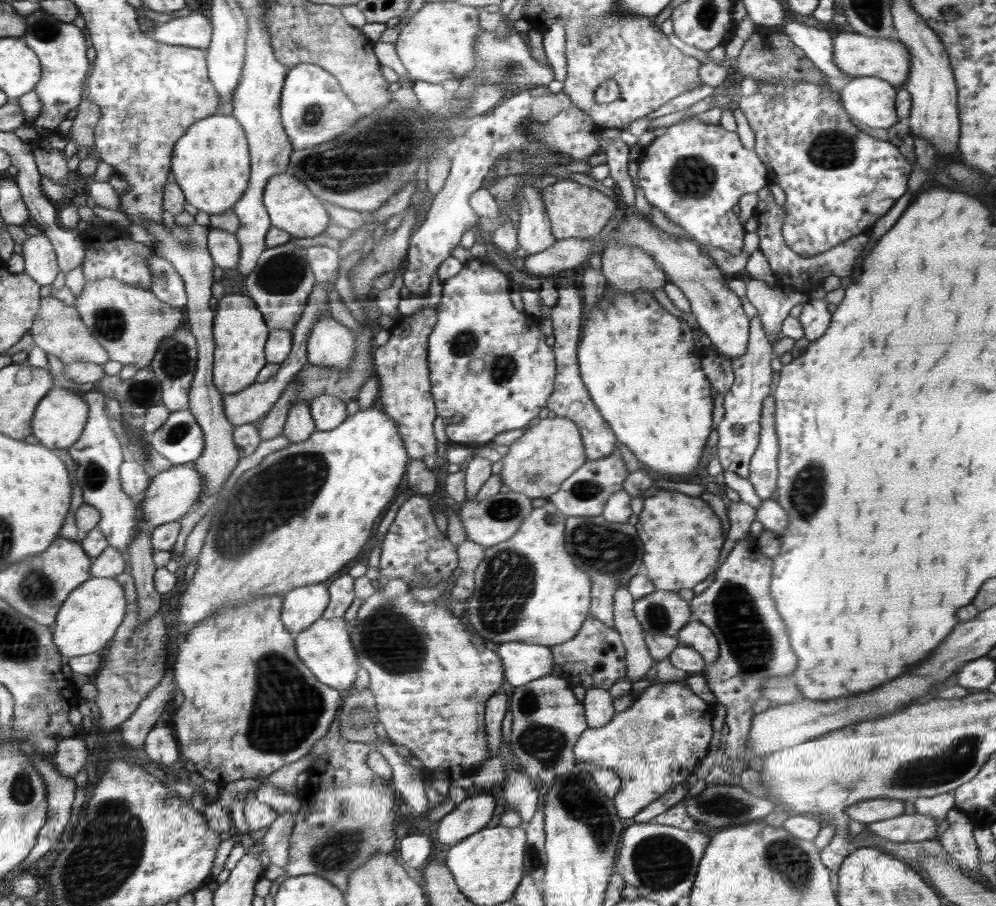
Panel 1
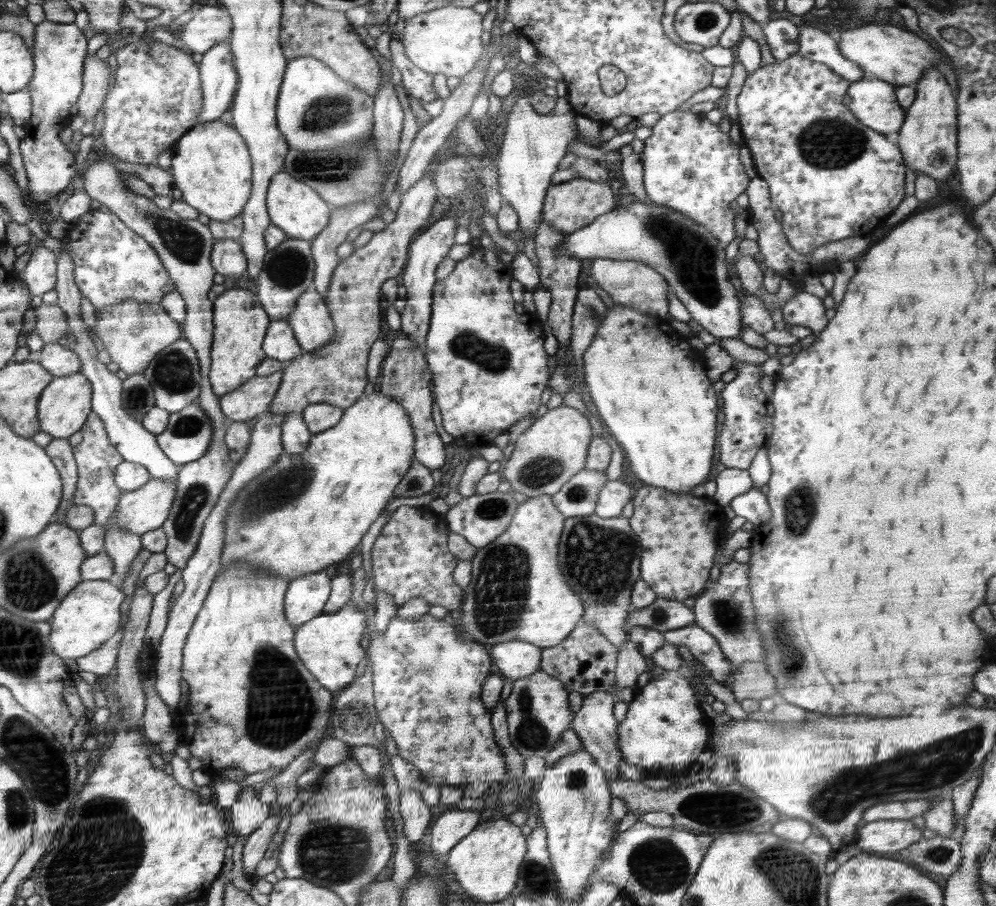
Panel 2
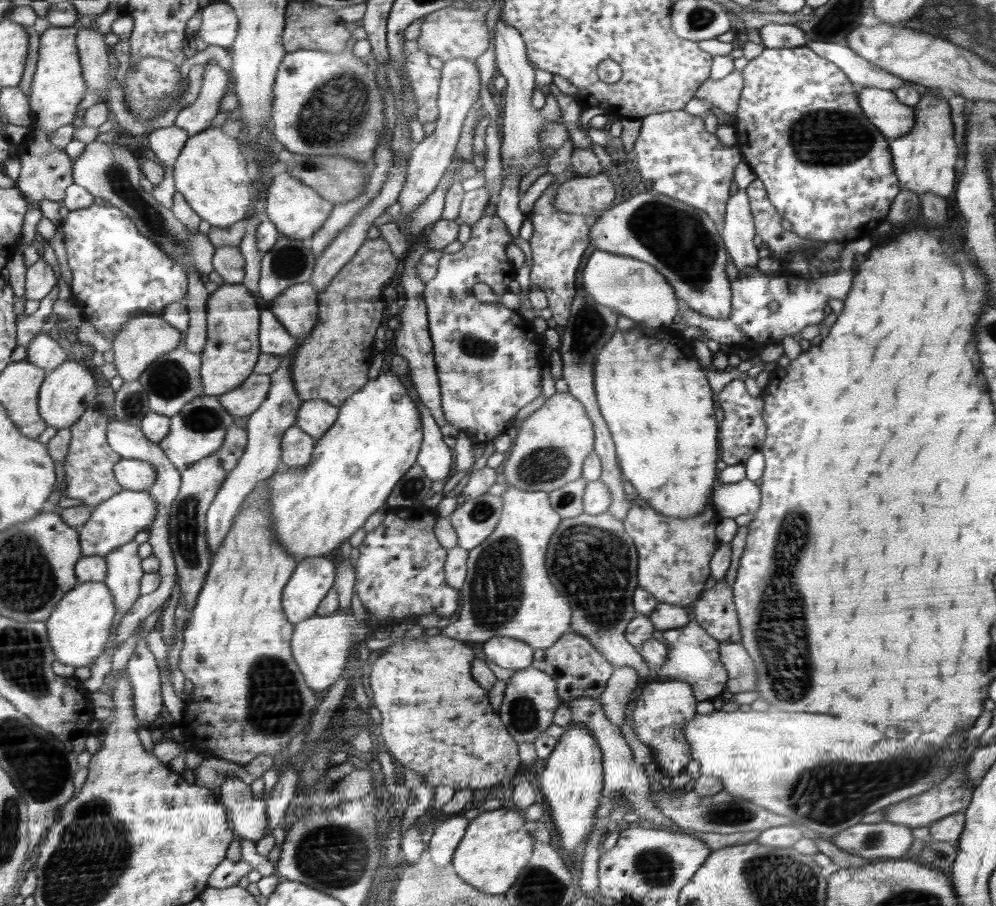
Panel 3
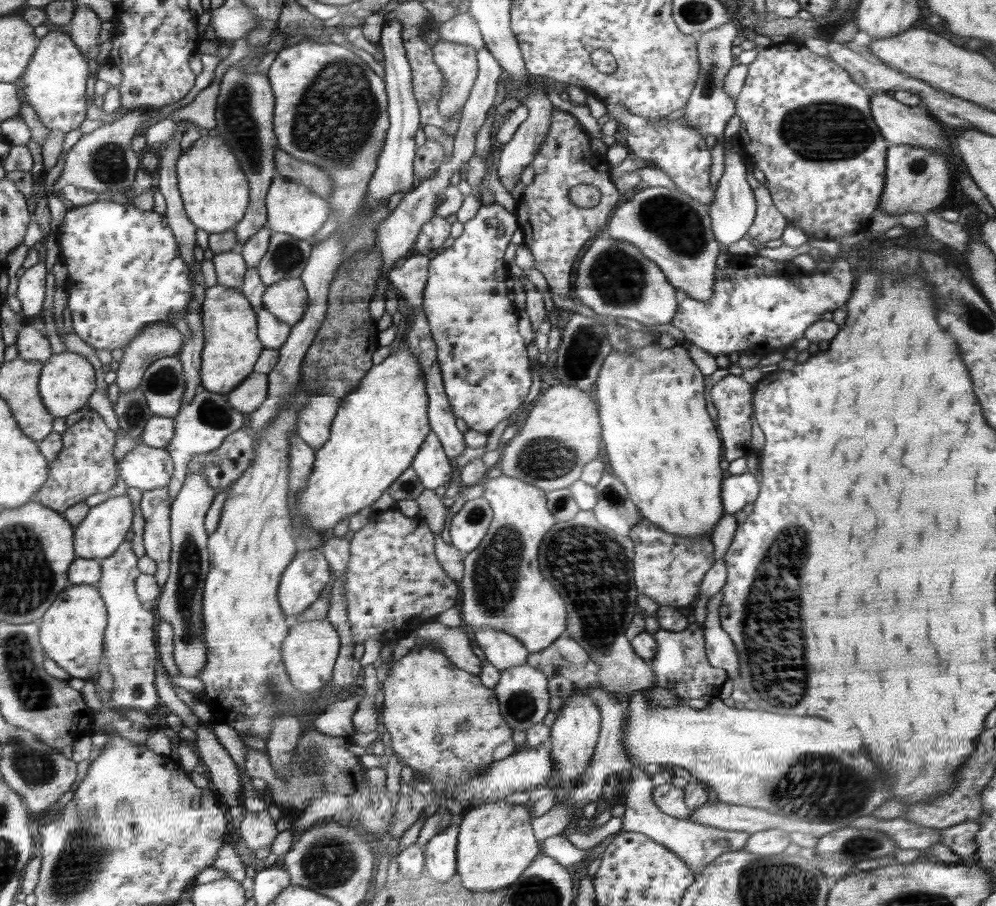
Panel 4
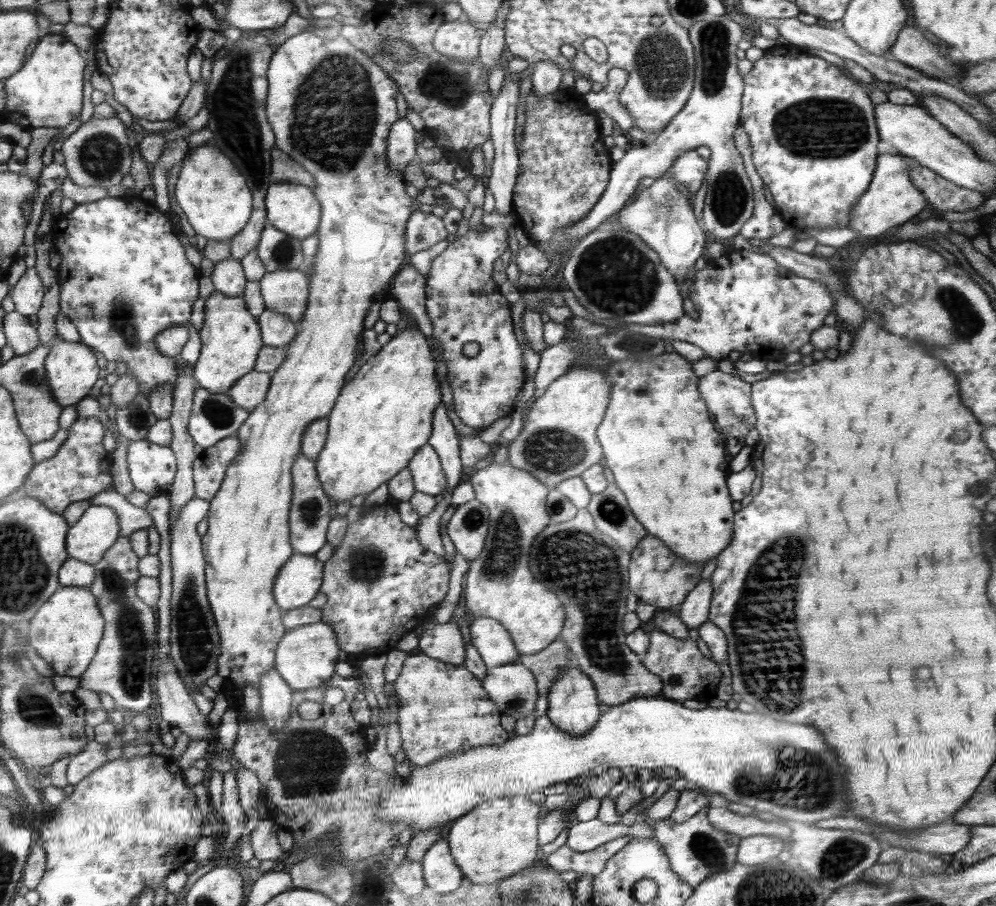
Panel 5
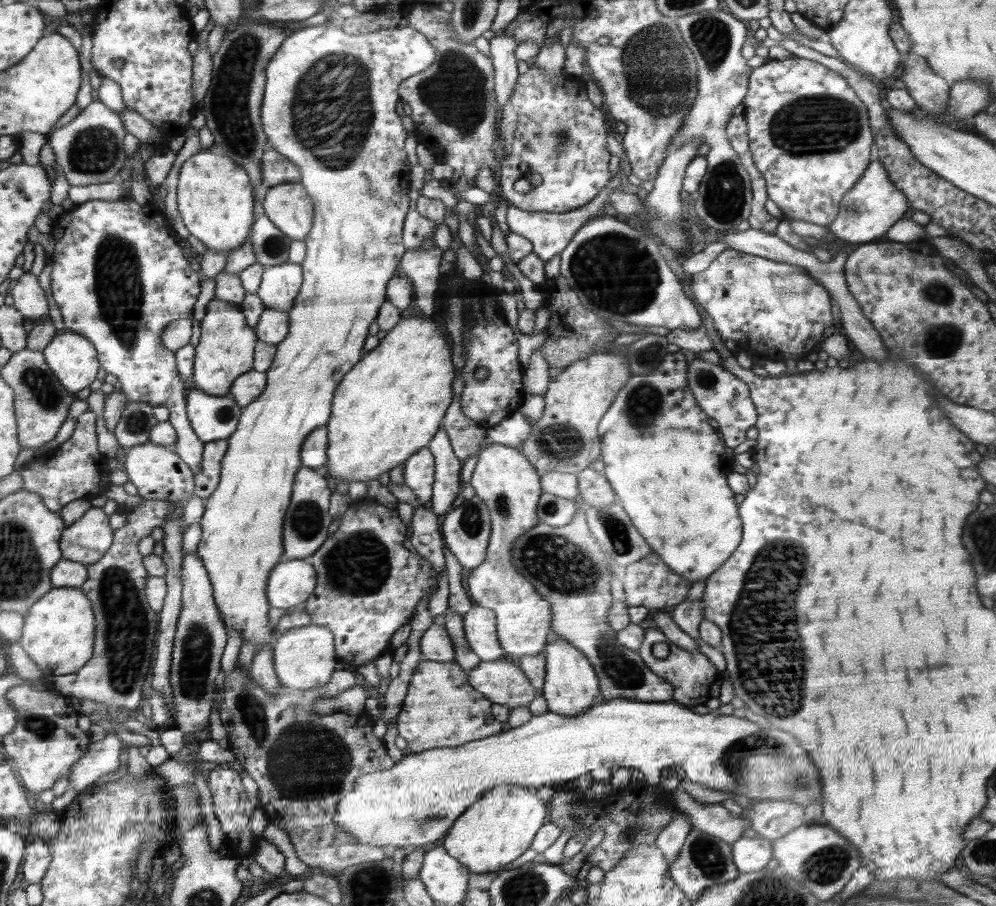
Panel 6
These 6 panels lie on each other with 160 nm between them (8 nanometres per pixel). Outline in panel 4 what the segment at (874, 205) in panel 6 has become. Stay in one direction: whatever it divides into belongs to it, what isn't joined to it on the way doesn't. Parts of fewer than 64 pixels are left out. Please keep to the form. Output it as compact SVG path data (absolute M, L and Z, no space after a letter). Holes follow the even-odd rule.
M892 145L887 156L887 180L880 206L885 213L899 215L903 212L921 212L934 210L950 197L953 176L944 153L934 149L920 148L914 145Z

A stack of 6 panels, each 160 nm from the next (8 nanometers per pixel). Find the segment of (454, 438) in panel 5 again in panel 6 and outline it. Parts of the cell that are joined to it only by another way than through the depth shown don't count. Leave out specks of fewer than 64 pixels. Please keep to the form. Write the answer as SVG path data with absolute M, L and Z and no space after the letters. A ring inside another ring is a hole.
M444 429L433 436L428 448L435 460L434 496L431 500L431 509L442 520L452 510L452 502L456 500L463 485L460 479L463 463L453 453L449 436Z

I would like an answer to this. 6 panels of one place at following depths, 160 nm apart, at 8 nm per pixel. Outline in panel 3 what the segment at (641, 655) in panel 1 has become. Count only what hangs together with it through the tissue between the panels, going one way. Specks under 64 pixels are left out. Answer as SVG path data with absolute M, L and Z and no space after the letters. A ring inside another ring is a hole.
M616 667L599 699L607 716L617 726L623 723L626 714L626 703L633 697L639 685L637 670L634 667Z

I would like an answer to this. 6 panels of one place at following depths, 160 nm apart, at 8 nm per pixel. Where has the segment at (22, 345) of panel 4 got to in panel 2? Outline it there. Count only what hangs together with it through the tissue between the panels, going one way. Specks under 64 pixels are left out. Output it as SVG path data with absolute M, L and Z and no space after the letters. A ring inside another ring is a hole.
M64 343L44 344L40 353L37 362L49 369L53 376L68 376L81 372L79 356L65 348Z

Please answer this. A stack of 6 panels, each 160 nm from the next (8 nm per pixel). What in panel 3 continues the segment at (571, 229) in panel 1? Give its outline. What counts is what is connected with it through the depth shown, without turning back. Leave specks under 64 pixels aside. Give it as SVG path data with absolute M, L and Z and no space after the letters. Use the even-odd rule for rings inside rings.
M605 173L572 177L558 188L554 209L570 215L596 215L610 209L614 186Z

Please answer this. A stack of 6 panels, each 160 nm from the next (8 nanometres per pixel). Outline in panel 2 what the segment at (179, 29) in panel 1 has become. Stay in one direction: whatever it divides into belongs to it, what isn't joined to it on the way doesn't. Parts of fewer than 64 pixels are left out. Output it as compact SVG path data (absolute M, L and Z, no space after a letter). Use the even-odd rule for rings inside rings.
M220 4L204 5L199 6L192 19L180 27L178 40L192 53L203 55L216 43L230 37L232 32L232 14L226 8Z

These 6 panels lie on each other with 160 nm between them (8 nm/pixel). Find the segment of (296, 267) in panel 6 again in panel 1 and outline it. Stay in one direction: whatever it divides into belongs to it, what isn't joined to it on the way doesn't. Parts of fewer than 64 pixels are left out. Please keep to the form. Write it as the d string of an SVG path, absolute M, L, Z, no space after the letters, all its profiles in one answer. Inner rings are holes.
M327 313L313 326L306 354L312 366L349 368L354 359L354 334Z

